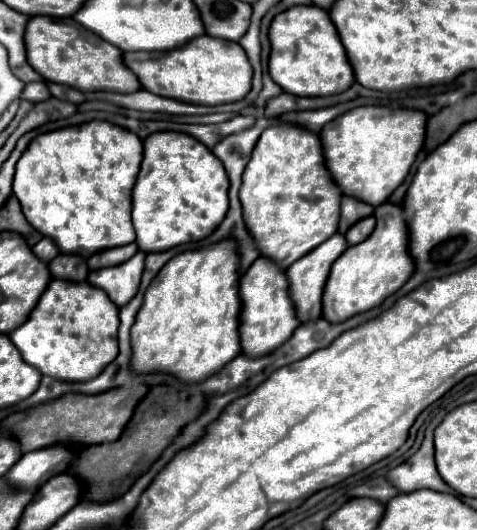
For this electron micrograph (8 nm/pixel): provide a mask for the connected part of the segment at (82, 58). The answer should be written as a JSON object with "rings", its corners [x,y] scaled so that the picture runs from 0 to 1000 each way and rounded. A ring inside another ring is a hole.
{"rings":[[[69,30],[52,53],[52,87],[57,87],[57,117],[103,155],[140,158],[170,174],[283,174],[296,166],[287,143],[270,136],[258,121],[258,98],[237,83],[212,75],[203,64],[178,57],[157,45],[157,72],[132,68],[132,45],[157,45],[153,38],[111,38],[107,30]],[[170,64],[170,79],[166,79]]]}

